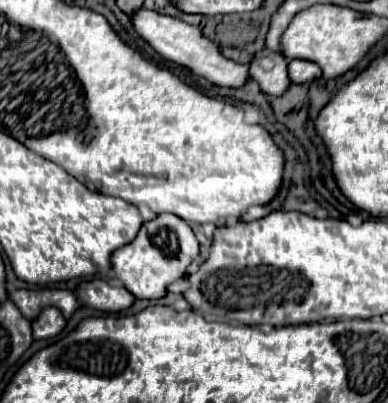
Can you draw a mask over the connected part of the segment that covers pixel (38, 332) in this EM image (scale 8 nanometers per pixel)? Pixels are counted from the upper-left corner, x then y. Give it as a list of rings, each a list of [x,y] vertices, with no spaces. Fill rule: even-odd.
[[[55,307],[43,309],[43,313],[33,321],[33,337],[35,339],[57,337],[63,329],[65,329],[65,319]]]

